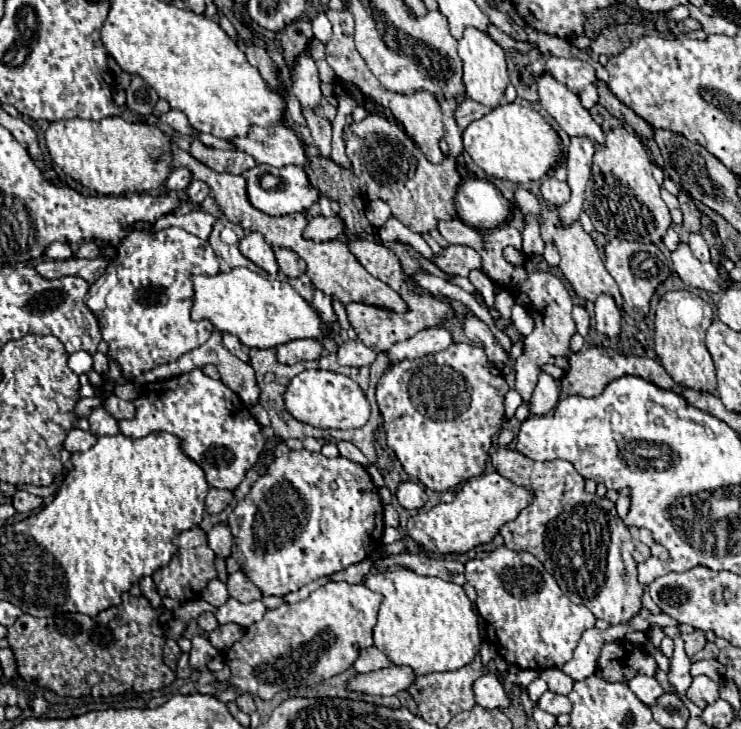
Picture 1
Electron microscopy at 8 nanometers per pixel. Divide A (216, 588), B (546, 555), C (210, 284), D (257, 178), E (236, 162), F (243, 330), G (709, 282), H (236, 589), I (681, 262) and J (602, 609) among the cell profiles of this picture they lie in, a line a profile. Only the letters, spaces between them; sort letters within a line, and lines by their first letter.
A
B J
C F
D
E
G I
H

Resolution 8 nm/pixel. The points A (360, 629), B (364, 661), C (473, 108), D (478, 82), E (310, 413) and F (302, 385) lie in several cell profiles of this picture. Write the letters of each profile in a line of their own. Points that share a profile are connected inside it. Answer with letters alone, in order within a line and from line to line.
A
B
C
D
E F

